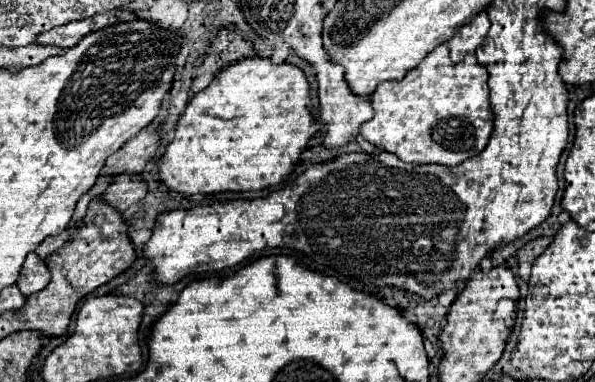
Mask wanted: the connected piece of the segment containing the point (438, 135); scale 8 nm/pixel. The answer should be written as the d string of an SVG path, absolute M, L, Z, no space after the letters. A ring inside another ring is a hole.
M441 45L441 47L437 47L435 51L431 51L431 53L429 53L413 71L409 71L401 81L385 81L385 83L381 83L381 85L375 89L375 93L371 95L371 103L373 103L375 115L373 115L371 121L367 121L367 123L361 125L359 133L361 133L369 143L373 143L375 147L379 147L379 149L383 149L383 151L389 151L389 153L397 155L401 161L407 161L407 163L439 163L439 165L455 167L457 163L461 163L461 161L465 161L465 159L469 159L469 157L479 155L479 153L485 149L485 145L487 145L487 141L489 141L489 135L491 135L491 129L493 129L493 111L491 111L491 105L489 105L487 69L485 69L483 65L479 65L479 61L477 61L475 55L467 55L461 63L453 63L453 61L449 59L449 47L447 47L447 45Z

